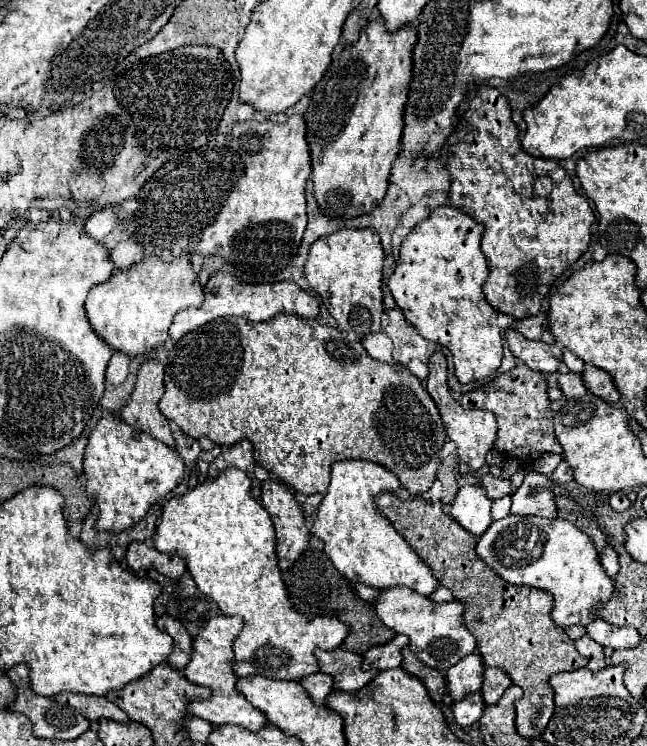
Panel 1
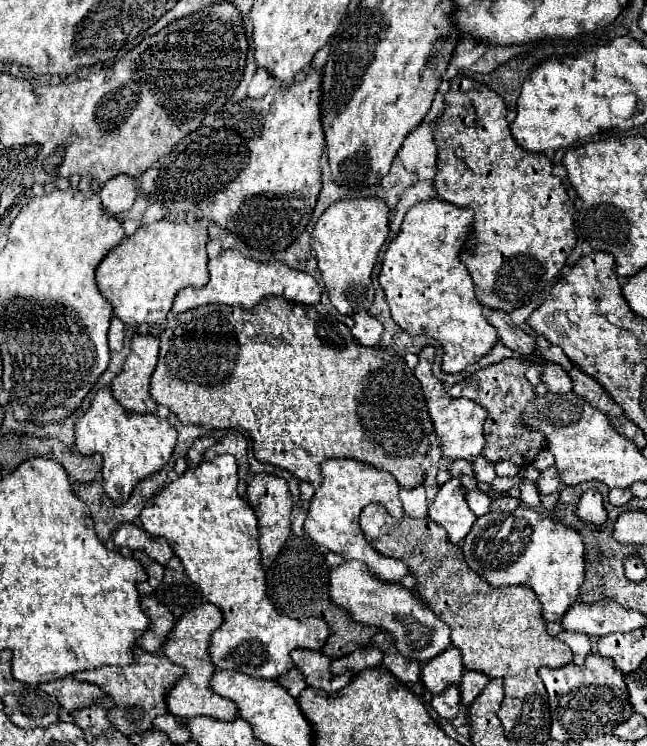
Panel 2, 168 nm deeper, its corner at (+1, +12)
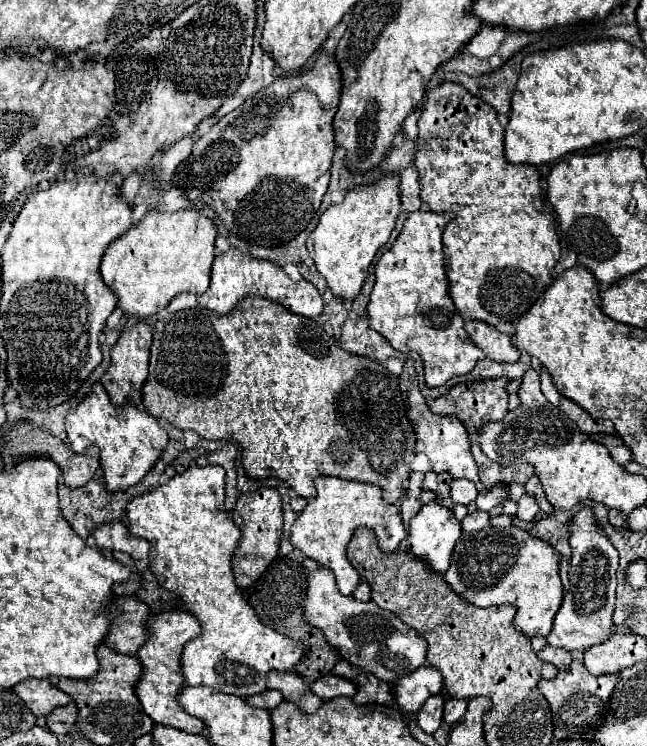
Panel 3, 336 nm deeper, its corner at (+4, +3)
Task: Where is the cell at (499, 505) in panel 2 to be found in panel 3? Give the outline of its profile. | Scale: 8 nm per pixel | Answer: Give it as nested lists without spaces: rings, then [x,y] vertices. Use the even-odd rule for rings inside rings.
[[[475,511],[471,515],[467,515],[461,523],[463,523],[463,533],[475,533],[475,531],[481,531],[483,527],[487,527],[491,521],[489,513],[485,511]]]

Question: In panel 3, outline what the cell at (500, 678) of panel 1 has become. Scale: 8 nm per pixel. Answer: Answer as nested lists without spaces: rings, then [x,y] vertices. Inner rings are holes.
[[[449,697],[449,699],[445,701],[443,721],[445,721],[445,723],[451,723],[451,725],[457,723],[457,721],[463,717],[465,709],[467,709],[467,699],[453,699],[453,697]]]

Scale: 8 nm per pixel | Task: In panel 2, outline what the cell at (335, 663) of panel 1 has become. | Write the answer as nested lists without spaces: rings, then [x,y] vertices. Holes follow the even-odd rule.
[[[294,650],[290,654],[294,666],[302,672],[304,682],[312,688],[320,688],[328,694],[338,692],[352,680],[352,674],[340,674],[332,676],[330,674],[330,658],[324,656],[322,652],[312,652],[312,650]]]

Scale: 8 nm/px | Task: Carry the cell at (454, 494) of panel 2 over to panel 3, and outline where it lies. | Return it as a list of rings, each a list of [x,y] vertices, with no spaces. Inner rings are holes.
[[[431,501],[431,503],[423,505],[421,511],[411,519],[409,535],[407,535],[407,551],[413,553],[415,557],[425,559],[431,565],[431,569],[435,569],[437,573],[445,573],[449,569],[451,553],[453,553],[457,541],[461,539],[461,535],[463,535],[461,521],[455,519],[453,511],[437,501]]]

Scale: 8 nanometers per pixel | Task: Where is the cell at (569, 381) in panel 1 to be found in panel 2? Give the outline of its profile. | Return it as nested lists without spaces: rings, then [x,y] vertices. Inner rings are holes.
[[[540,360],[542,364],[542,372],[540,372],[540,380],[548,386],[548,392],[554,392],[554,394],[564,394],[564,392],[570,392],[572,390],[572,380],[570,376],[564,372],[562,366],[558,364],[548,364],[546,360]]]

